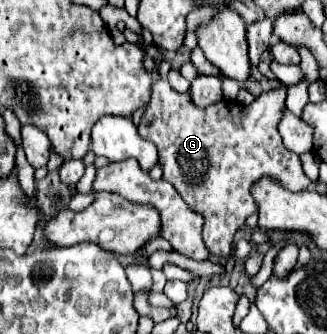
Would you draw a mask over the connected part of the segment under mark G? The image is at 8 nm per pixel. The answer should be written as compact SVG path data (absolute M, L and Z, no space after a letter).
M156 82L152 86L152 98L138 126L144 138L150 138L158 148L158 164L164 170L164 180L170 182L182 200L204 218L204 244L206 248L218 256L228 258L234 248L234 234L246 222L250 214L256 214L256 202L252 202L250 186L262 176L272 176L284 184L288 190L308 190L310 180L302 170L298 154L292 154L278 134L278 120L286 100L286 86L260 94L250 106L236 104L230 100L222 100L208 108L196 108L190 102L188 94L176 92L168 82Z

